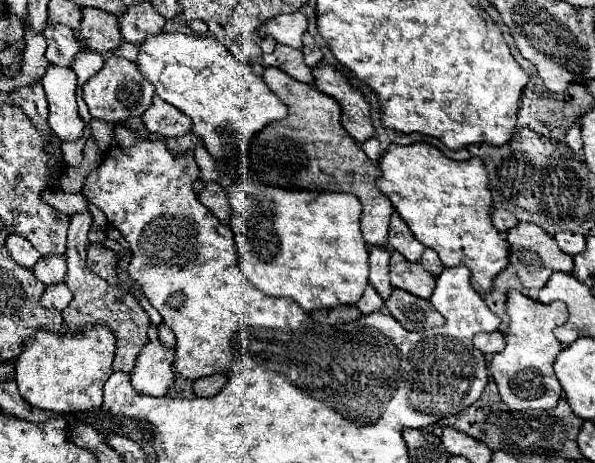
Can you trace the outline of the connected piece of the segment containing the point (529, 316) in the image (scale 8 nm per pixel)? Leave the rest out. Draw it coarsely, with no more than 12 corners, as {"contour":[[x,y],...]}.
{"contour":[[507,290],[509,328],[489,370],[511,410],[561,398],[553,330],[567,306]]}

